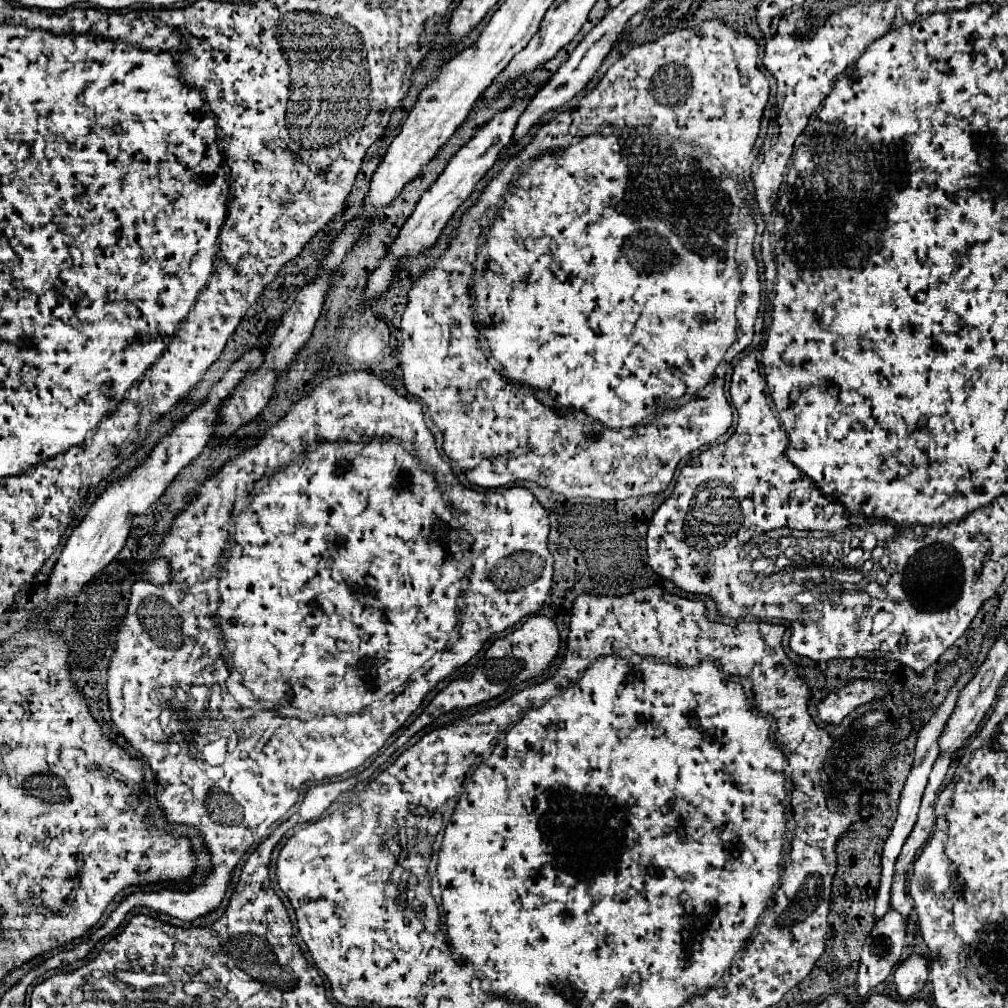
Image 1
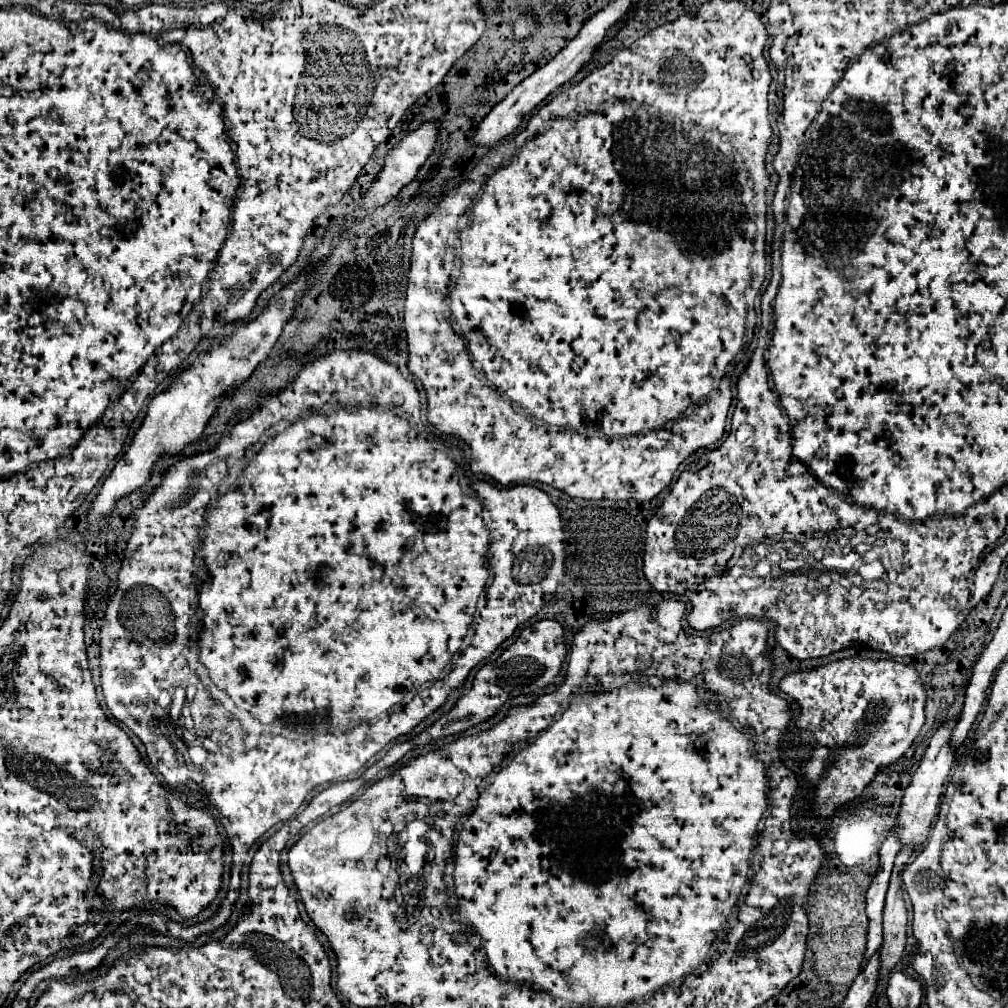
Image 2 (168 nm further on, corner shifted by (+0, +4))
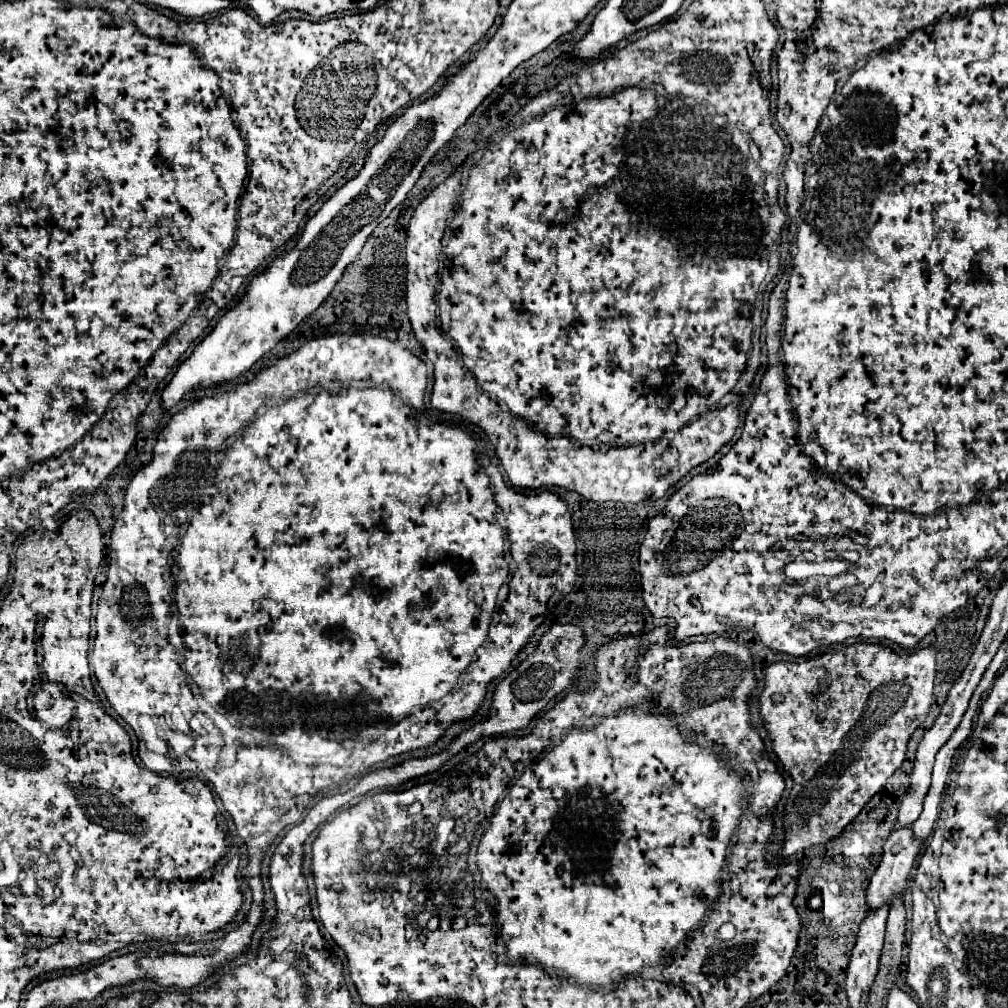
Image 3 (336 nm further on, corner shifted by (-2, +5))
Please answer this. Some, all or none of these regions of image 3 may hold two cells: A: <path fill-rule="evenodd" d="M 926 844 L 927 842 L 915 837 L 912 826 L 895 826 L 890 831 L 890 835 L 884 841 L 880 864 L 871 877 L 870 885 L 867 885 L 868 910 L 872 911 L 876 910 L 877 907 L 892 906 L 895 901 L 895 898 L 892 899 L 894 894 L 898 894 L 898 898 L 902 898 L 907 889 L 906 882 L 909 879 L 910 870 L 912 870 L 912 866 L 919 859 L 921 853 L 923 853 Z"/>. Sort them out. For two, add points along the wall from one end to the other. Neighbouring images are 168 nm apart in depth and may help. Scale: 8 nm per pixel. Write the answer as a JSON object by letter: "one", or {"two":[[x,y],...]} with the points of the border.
{"A":"one"}

